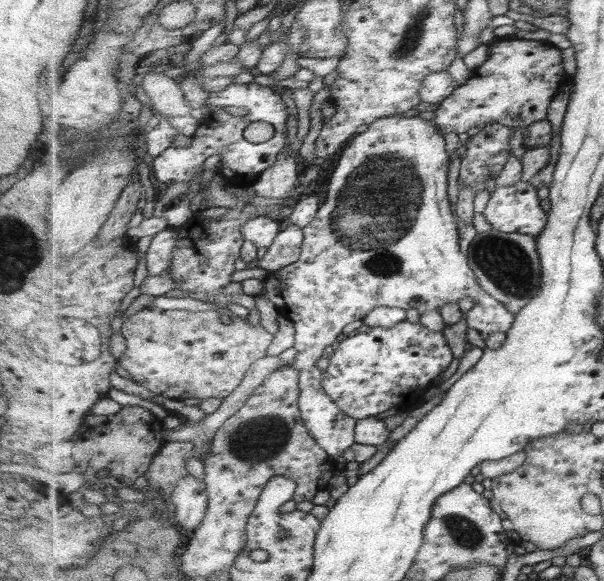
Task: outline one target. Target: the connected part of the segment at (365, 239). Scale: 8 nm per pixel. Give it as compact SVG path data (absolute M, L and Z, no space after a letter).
M394 115L378 119L368 126L368 128L354 137L347 148L343 149L340 154L338 165L334 169L330 182L327 186L326 200L320 207L316 220L307 227L303 228L304 242L302 245L302 254L299 261L290 266L272 271L263 279L263 293L277 309L278 315L285 316L290 319L296 327L296 342L294 348L298 351L292 366L300 371L300 411L304 424L309 431L316 437L317 443L328 451L337 464L342 463L342 458L349 448L356 443L356 425L357 420L345 415L340 406L331 399L331 396L324 390L323 378L324 371L317 367L317 361L323 357L323 351L337 341L337 337L343 333L345 325L353 323L353 321L363 320L370 311L377 307L400 307L401 309L416 308L418 312L431 311L432 309L443 309L448 303L457 303L463 297L471 297L474 300L474 306L467 312L467 325L471 329L478 330L482 336L489 333L497 333L497 331L507 332L512 328L516 315L508 310L505 304L495 299L485 288L479 283L476 272L473 271L472 264L469 263L468 255L461 251L459 247L460 231L457 228L457 221L453 217L451 211L451 199L449 199L449 153L447 153L447 141L440 132L438 125L432 121L423 119L419 116L403 117L403 115Z

